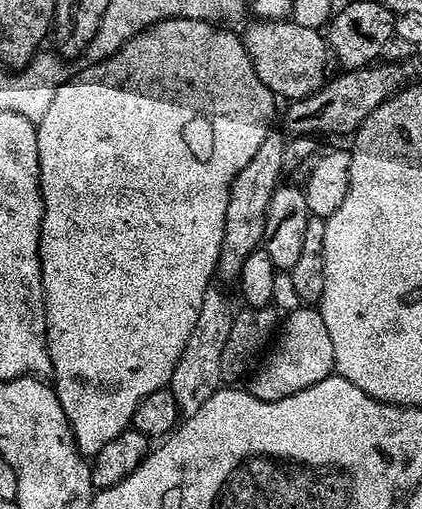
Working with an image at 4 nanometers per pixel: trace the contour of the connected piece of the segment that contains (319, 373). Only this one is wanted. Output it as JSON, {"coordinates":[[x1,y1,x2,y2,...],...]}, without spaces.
{"coordinates":[[301,304,284,315,272,346,268,351,269,359,256,367,257,375,255,370,247,382,249,393,259,400,283,400,295,392,303,392,303,388,311,388,311,384,319,384,319,380,334,373,335,348,331,348,331,335,327,333,327,324,323,324,320,309,312,305]]}

